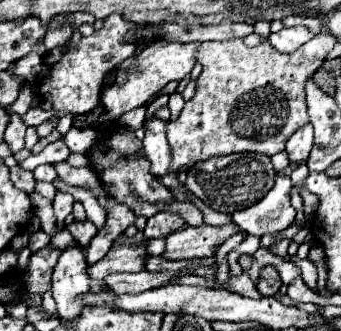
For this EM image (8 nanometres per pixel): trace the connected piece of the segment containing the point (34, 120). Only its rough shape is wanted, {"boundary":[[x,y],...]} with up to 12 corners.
{"boundary":[[30,108],[24,114],[26,126],[38,126],[56,112]]}

